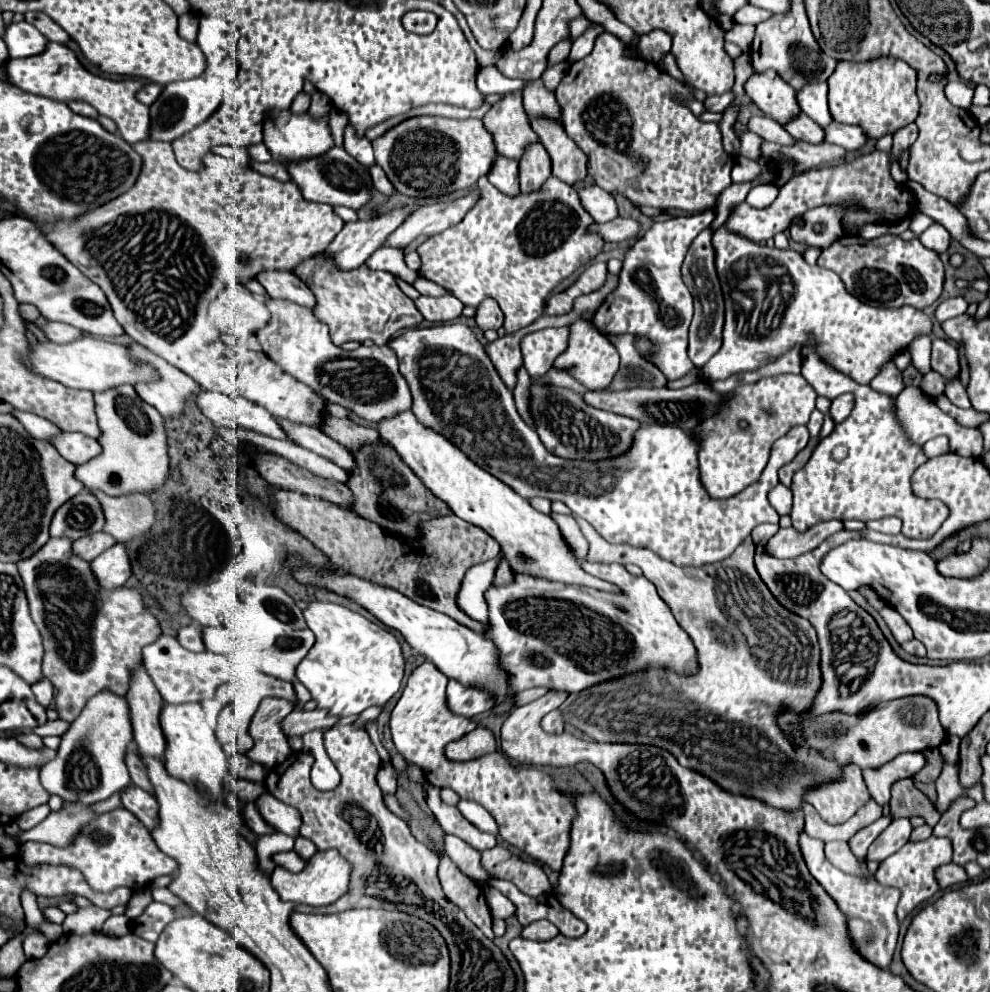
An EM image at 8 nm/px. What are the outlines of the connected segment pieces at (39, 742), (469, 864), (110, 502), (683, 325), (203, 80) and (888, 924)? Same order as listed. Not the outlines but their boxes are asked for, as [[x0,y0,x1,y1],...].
[[18,732,44,749],[445,834,493,888],[89,490,155,542],[593,214,713,380],[151,74,223,142],[801,832,899,970]]

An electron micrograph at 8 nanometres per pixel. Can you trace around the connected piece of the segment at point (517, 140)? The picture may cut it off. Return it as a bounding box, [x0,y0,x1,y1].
[483,92,537,158]

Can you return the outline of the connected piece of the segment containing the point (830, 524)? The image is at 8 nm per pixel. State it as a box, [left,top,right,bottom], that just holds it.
[765,520,843,559]

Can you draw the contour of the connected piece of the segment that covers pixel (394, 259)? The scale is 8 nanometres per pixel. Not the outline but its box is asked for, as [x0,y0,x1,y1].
[365,248,417,284]

